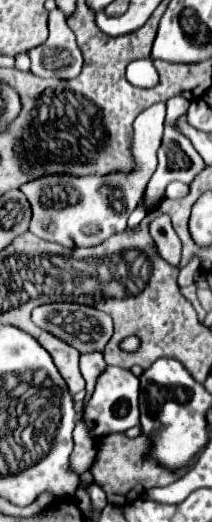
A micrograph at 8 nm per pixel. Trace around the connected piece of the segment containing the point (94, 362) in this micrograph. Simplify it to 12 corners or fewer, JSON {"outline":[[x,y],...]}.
{"outline":[[102,353],[80,357],[86,379],[84,405],[92,397],[96,379],[106,369]]}

